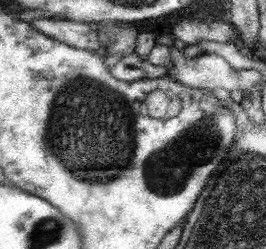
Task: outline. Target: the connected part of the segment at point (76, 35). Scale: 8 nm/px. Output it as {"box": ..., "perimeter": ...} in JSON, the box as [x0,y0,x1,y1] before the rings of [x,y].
{"box":[32,19,100,52],"perimeter":[[[36,19],[32,21],[38,31],[47,36],[61,40],[72,47],[82,48],[93,52],[100,51],[100,37],[89,24],[80,21],[56,21],[56,19]]]}

